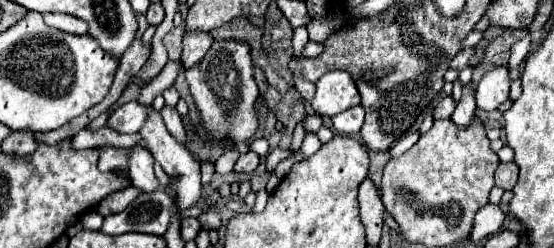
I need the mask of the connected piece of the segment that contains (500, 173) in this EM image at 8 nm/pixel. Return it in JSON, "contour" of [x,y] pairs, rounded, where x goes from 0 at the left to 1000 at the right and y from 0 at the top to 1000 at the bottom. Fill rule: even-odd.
{"contour":[[[903,657],[895,681],[895,746],[906,762],[924,762],[935,730],[935,673],[928,657]]]}

